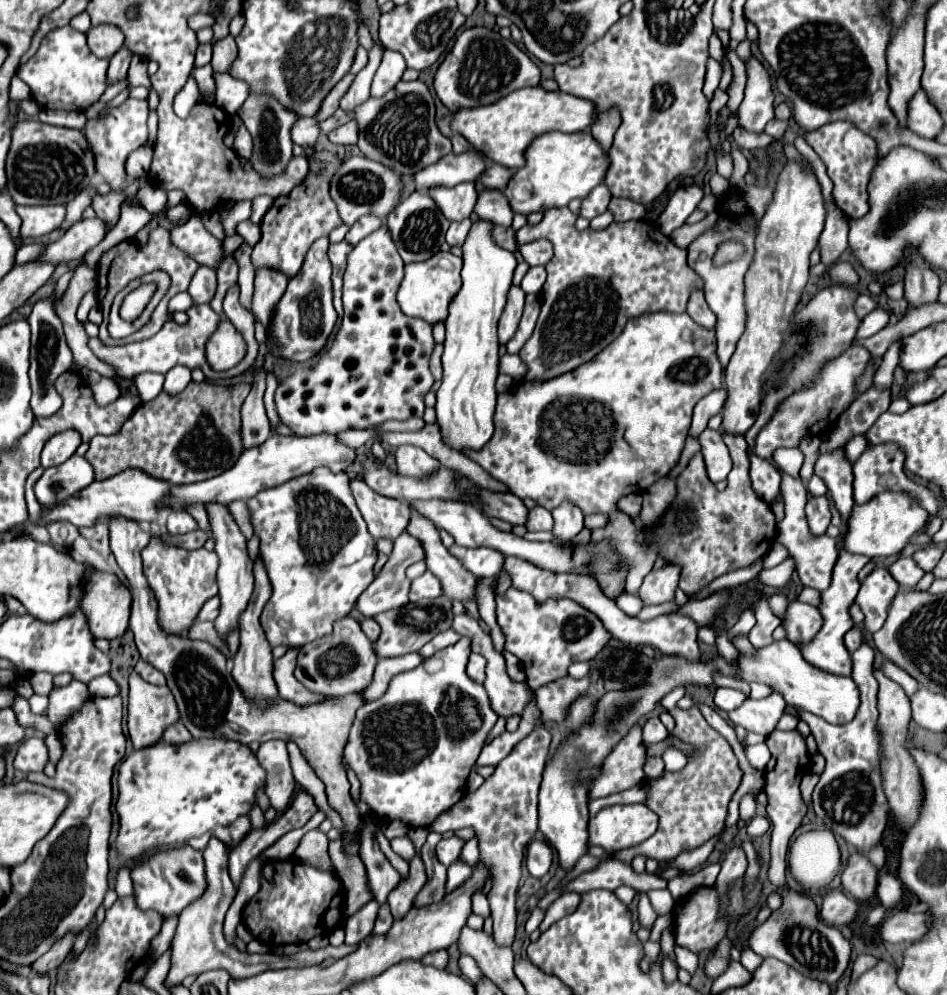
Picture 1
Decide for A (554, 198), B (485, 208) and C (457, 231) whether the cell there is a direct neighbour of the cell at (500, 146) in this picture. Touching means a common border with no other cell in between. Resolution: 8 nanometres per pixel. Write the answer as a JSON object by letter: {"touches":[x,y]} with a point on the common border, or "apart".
{"A":{"touches":[545,133]},"B":"apart","C":"apart"}

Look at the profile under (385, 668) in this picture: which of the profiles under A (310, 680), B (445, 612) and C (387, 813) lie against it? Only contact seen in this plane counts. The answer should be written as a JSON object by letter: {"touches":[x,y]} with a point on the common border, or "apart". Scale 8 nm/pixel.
{"A":{"touches":[372,676]},"B":{"touches":[398,656]},"C":{"touches":[391,680]}}

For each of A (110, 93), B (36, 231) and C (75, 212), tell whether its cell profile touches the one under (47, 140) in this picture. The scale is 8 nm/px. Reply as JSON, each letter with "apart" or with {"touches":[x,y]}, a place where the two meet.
{"A":"apart","B":{"touches":[40,205]},"C":{"touches":[77,193]}}

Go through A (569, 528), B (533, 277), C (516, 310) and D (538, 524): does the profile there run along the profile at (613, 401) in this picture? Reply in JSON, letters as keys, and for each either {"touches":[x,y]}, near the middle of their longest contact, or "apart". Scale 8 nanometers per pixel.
{"A":{"touches":[572,505]},"B":"apart","C":"apart","D":{"touches":[544,508]}}

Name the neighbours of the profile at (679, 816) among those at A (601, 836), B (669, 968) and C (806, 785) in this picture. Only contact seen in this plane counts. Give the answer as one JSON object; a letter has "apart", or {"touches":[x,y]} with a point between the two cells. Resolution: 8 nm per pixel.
{"A":{"touches":[646,838]},"B":"apart","C":"apart"}

